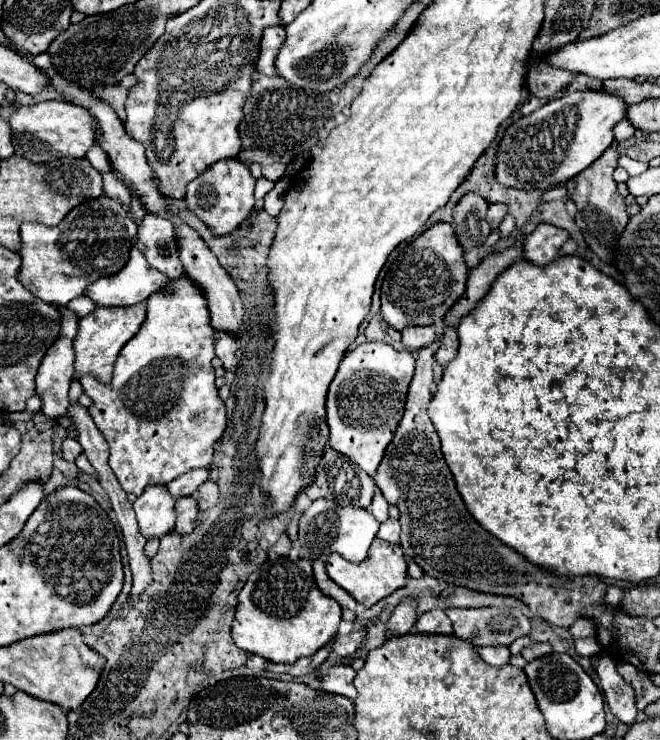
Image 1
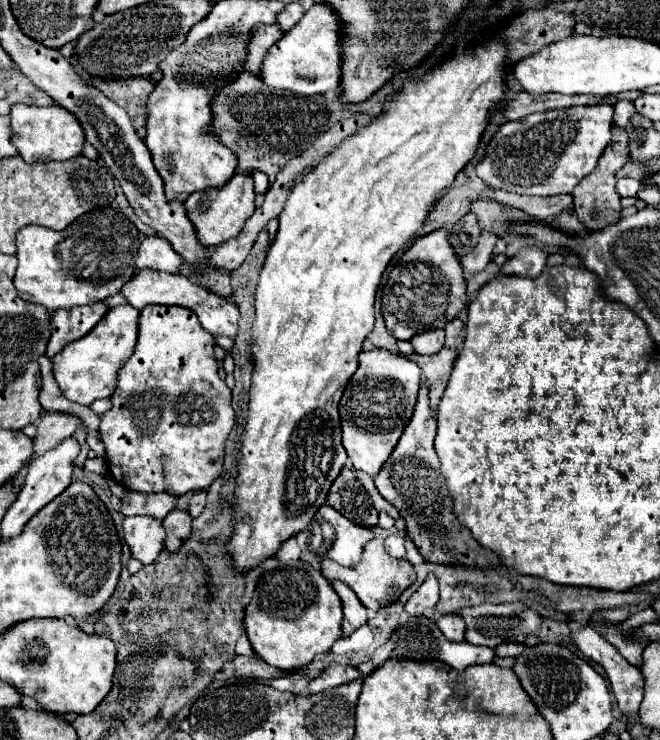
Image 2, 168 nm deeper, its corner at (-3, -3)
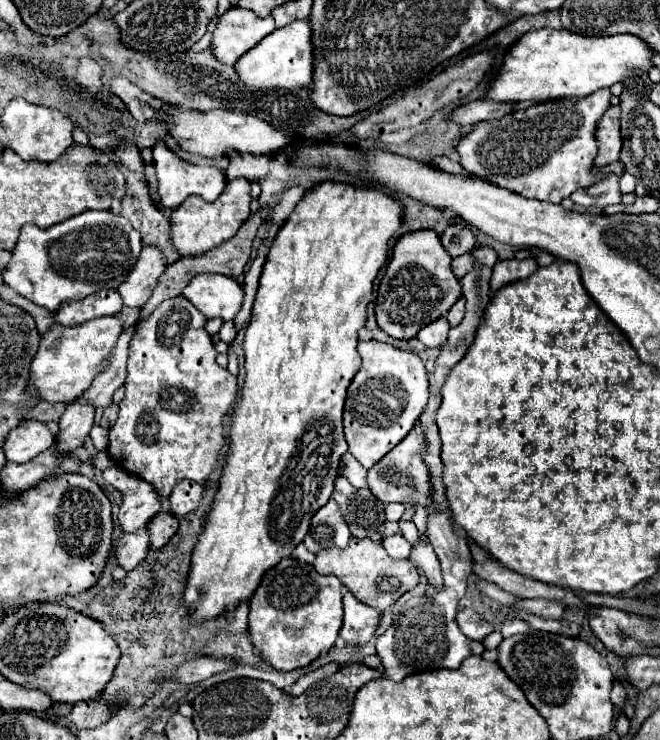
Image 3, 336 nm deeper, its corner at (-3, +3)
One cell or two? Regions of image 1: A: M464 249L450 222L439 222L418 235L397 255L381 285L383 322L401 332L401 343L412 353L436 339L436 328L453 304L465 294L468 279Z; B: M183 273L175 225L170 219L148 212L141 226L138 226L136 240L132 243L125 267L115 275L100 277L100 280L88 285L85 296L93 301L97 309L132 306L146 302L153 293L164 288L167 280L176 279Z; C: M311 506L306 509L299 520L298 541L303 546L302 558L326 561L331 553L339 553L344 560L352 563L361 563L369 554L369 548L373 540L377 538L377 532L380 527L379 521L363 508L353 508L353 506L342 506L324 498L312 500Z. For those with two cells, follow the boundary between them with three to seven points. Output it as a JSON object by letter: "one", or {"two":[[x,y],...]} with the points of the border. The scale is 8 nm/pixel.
{"A":{"two":[[436,325],[408,325],[400,331]]},"B":{"two":[[136,241],[136,246],[146,260],[154,268],[160,270],[168,279]]},"C":"one"}

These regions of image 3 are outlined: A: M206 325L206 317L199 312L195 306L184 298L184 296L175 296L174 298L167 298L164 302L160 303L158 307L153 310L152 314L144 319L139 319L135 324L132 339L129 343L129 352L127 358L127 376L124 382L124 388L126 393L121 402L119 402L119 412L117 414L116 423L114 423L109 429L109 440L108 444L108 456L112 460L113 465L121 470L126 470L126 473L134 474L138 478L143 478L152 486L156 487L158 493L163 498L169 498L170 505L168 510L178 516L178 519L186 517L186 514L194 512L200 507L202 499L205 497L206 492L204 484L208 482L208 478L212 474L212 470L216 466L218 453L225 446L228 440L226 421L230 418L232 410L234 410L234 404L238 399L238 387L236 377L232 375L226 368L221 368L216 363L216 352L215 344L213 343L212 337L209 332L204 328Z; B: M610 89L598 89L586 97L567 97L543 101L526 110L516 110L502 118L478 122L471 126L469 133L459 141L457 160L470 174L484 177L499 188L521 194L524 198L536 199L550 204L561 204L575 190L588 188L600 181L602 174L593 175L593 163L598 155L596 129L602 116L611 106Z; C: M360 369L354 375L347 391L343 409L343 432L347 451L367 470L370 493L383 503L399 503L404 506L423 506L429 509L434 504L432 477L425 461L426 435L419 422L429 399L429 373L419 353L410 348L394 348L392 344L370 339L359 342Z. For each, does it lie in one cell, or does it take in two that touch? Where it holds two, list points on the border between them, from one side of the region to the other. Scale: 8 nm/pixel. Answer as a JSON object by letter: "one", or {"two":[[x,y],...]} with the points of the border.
{"A":{"two":[[203,485],[189,478],[182,479],[171,490],[168,495],[169,497]]},"B":"one","C":{"two":[[418,421],[377,464],[367,470]]}}

